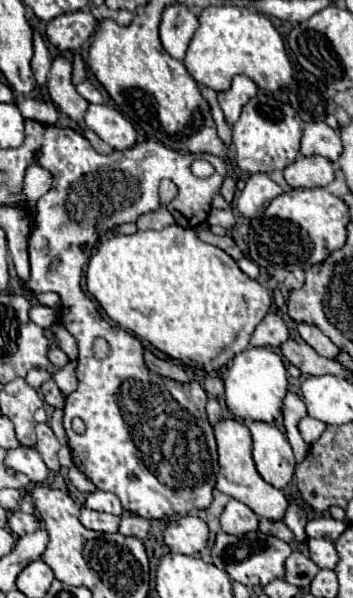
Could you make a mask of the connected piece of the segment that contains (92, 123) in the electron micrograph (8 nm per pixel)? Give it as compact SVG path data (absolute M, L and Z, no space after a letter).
M89 104L83 124L113 150L129 150L137 144L137 132L133 124L111 106Z

